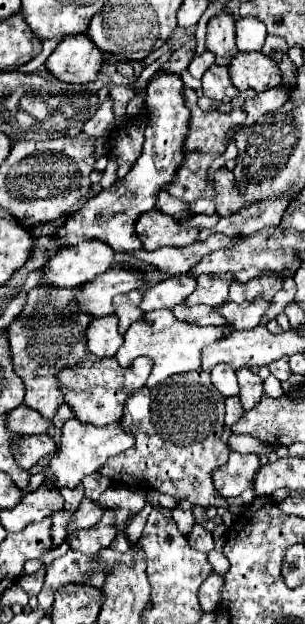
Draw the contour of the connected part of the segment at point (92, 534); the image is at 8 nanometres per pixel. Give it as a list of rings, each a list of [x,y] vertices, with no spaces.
[[[107,511],[95,527],[81,529],[81,531],[69,535],[67,539],[73,549],[83,551],[85,555],[93,555],[95,551],[109,547],[117,533],[119,533],[119,529],[115,525],[115,511]]]

